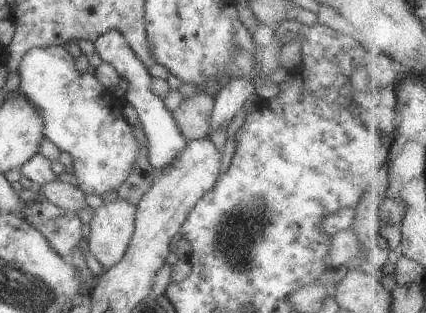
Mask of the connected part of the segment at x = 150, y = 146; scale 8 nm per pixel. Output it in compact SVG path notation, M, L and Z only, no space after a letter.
M108 29L104 31L94 42L94 51L98 53L98 57L104 63L109 63L119 78L126 79L126 92L124 94L124 99L126 103L134 109L136 117L138 117L138 126L142 129L144 139L145 139L145 156L150 169L154 175L158 175L158 171L166 169L176 157L178 153L184 149L186 145L186 139L182 137L182 133L178 131L178 127L174 125L172 118L172 113L166 110L163 101L152 95L148 91L150 87L150 76L148 70L138 63L138 59L134 57L134 53L128 49L122 35L114 29Z

